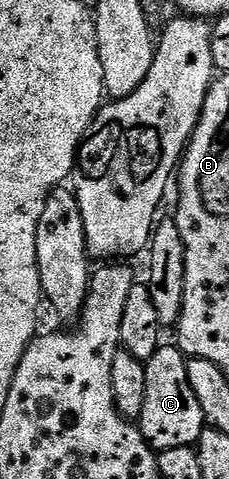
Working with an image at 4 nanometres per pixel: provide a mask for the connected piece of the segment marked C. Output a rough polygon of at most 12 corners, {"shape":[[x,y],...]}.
{"shape":[[161,345],[144,365],[138,420],[157,452],[206,430],[188,359]]}

